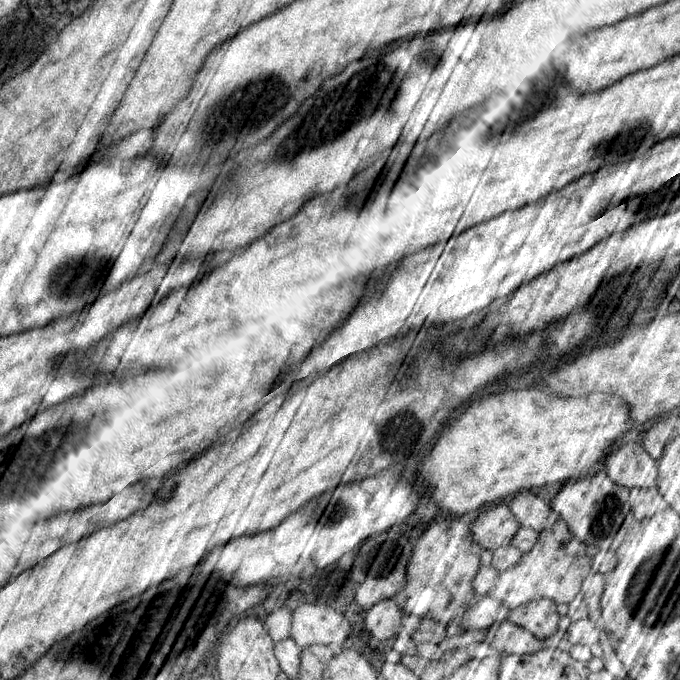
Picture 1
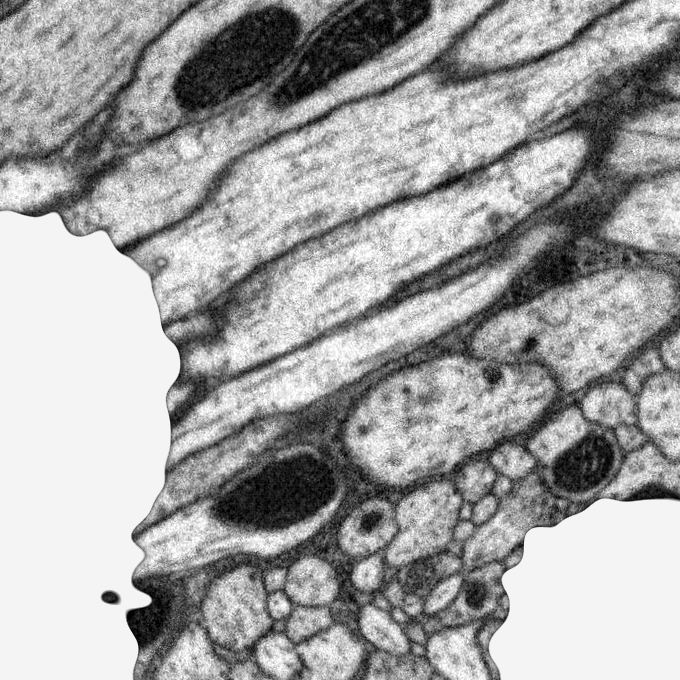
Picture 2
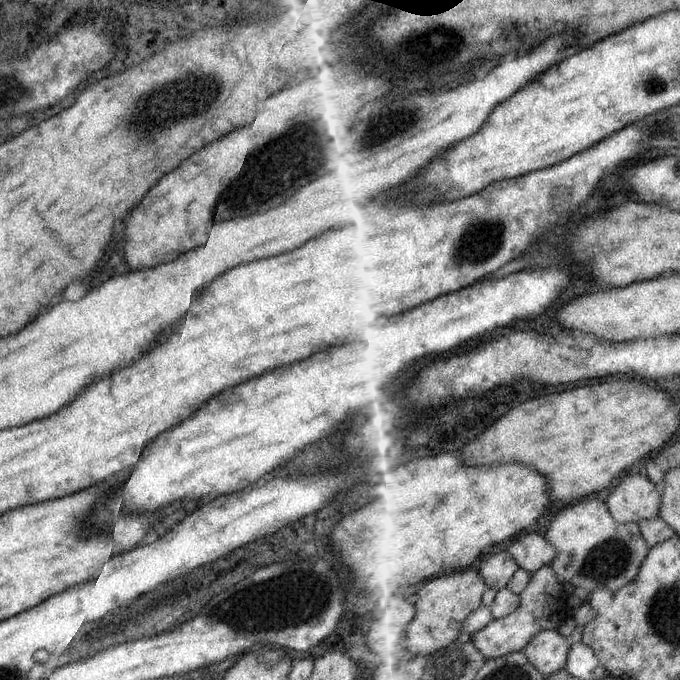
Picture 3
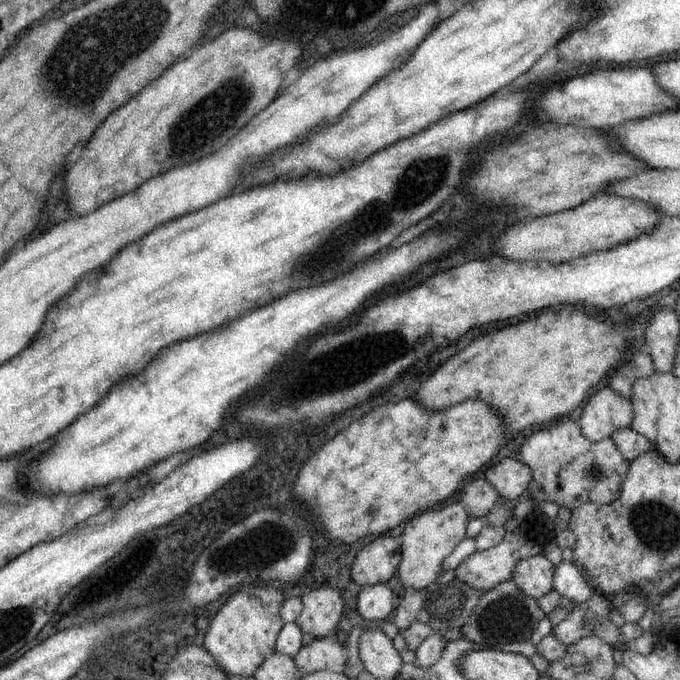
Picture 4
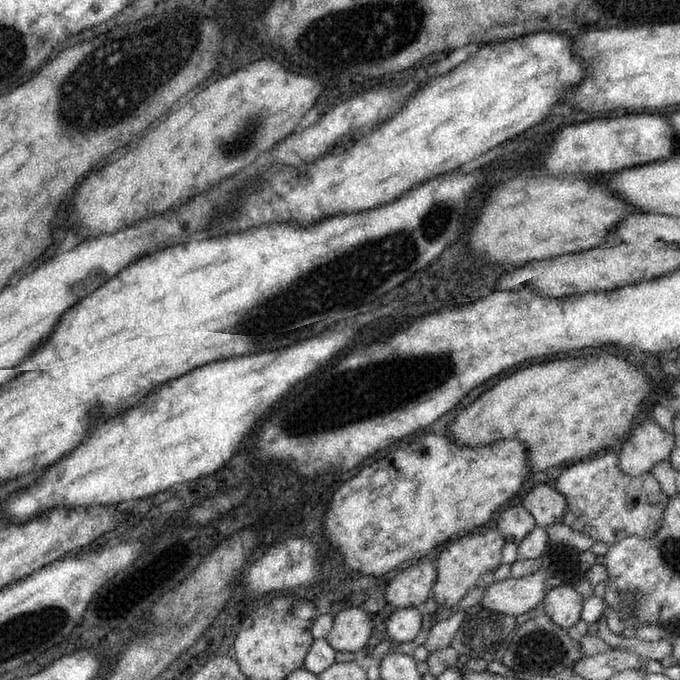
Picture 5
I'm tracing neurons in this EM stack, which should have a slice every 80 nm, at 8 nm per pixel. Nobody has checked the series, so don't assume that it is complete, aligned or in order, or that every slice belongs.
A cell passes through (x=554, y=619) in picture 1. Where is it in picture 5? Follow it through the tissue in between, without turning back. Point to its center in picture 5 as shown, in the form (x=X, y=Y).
(x=563, y=605)

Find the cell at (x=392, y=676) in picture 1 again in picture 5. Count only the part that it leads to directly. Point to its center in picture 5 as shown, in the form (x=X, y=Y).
(x=398, y=670)

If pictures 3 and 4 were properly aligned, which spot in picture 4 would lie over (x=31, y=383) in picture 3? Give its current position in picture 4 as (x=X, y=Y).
(x=2, y=328)

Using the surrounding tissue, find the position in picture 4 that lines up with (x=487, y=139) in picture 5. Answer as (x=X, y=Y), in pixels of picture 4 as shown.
(x=454, y=103)

